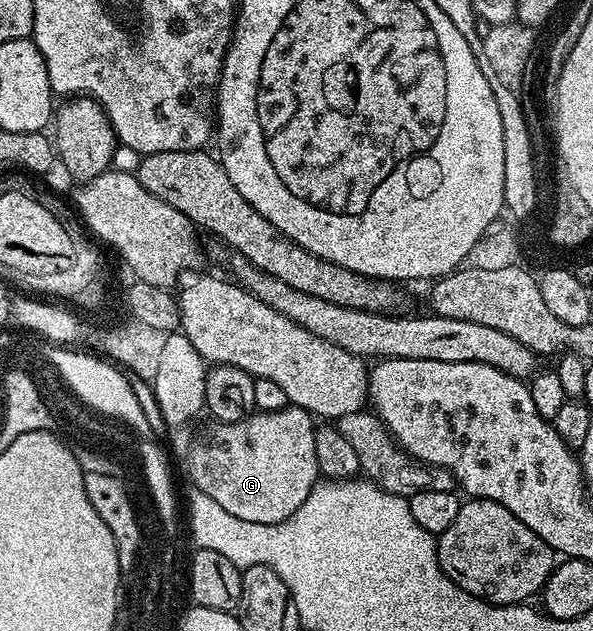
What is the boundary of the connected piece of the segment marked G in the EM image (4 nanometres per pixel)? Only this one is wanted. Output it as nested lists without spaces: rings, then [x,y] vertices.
[[[287,405],[277,411],[259,411],[233,423],[213,422],[205,435],[196,439],[188,451],[188,475],[195,490],[214,497],[226,513],[247,523],[274,525],[286,521],[310,497],[312,488],[321,478],[318,457],[314,457],[314,437],[317,424],[308,411]]]

